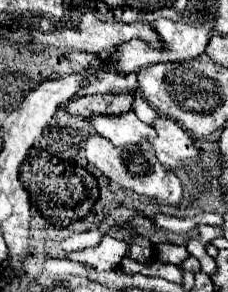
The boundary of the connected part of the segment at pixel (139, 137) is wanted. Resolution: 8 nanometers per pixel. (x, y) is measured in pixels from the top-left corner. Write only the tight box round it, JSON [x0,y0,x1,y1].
[92,113,156,147]

